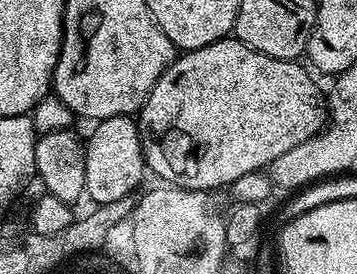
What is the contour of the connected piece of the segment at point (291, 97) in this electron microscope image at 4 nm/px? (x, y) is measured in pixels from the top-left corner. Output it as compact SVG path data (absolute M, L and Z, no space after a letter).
M237 39L214 41L200 49L188 49L180 52L171 62L171 66L157 79L157 83L153 83L142 109L137 114L139 138L146 168L150 172L152 169L160 177L160 182L177 185L181 189L219 191L222 185L223 188L230 187L237 179L241 179L241 175L260 172L264 167L269 166L271 161L277 159L277 155L285 155L285 151L293 151L293 147L297 147L297 143L305 143L305 139L317 135L328 120L324 94L322 92L319 94L319 89L315 86L314 81L316 78L306 68L303 70L301 66L302 64L293 61L282 61L273 59L269 55L261 55L261 51L253 51L248 45Z

